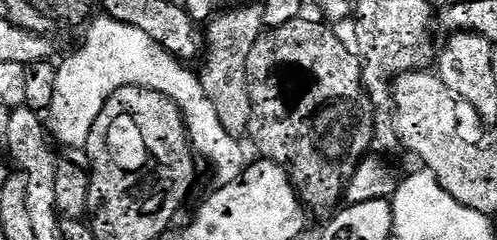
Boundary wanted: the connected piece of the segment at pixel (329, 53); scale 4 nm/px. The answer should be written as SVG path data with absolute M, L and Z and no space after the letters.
M307 16L294 18L289 24L281 24L281 28L267 30L257 44L253 44L247 61L247 92L251 105L247 129L252 144L263 153L260 155L277 164L290 178L308 211L323 214L340 205L351 173L372 149L375 116L371 99L363 88L363 67L356 51L346 50L342 40L330 30L332 27L319 22L310 22Z

